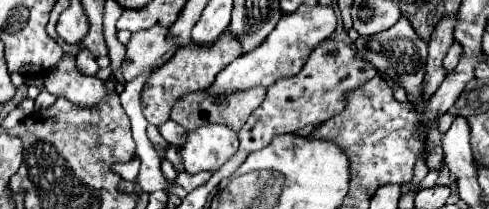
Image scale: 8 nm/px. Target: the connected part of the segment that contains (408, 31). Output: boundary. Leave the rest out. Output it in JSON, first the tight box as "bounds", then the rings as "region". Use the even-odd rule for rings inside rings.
{"bounds":[357,18,427,96],"region":[[[399,18],[395,26],[391,26],[385,32],[379,32],[375,36],[359,36],[357,52],[371,62],[379,72],[387,74],[391,80],[401,84],[409,96],[423,96],[423,76],[425,76],[425,60],[427,60],[427,44],[419,38],[419,34],[413,30],[411,22],[407,18]]]}

